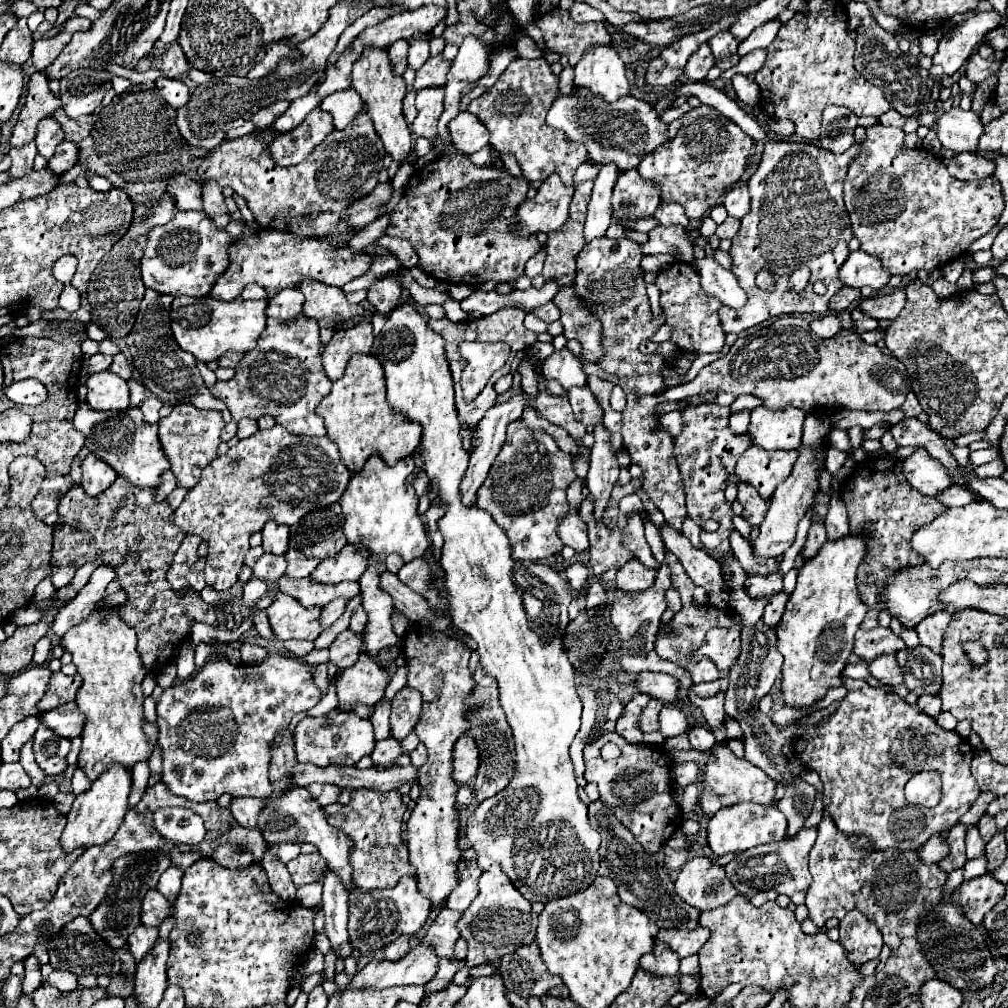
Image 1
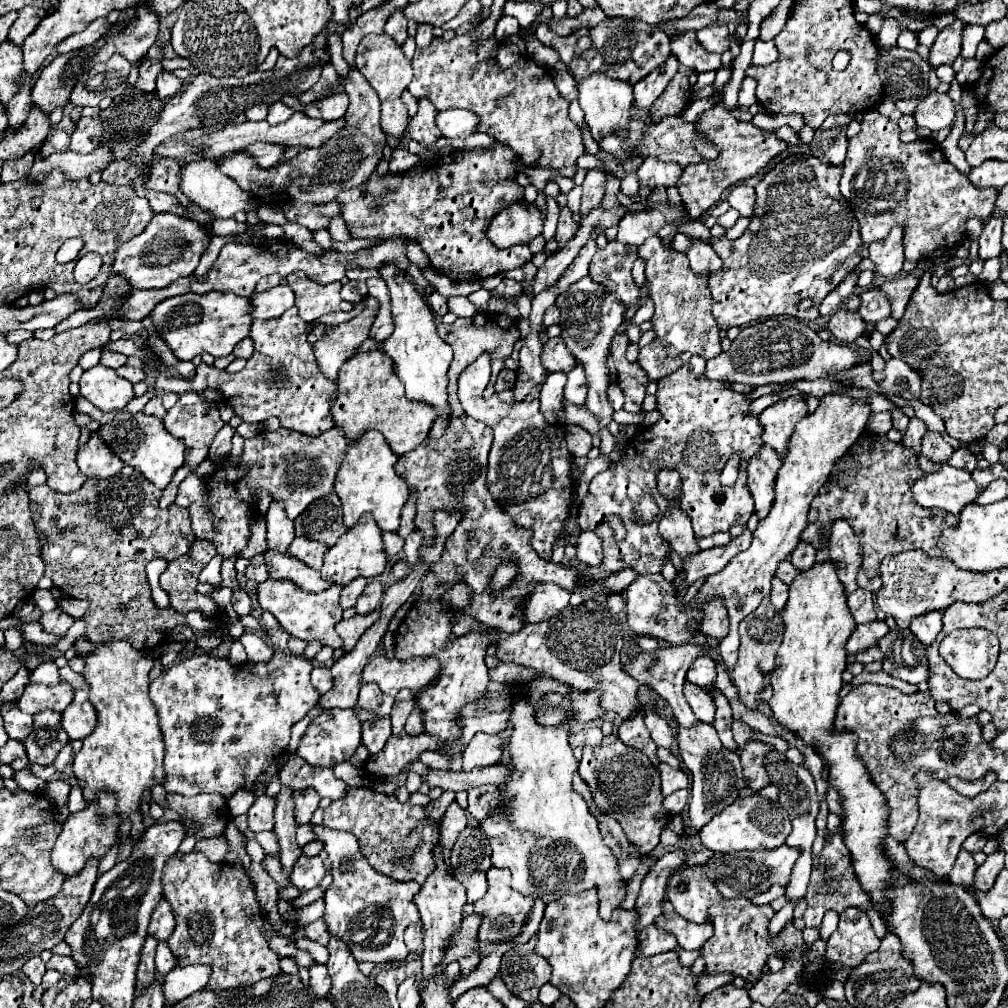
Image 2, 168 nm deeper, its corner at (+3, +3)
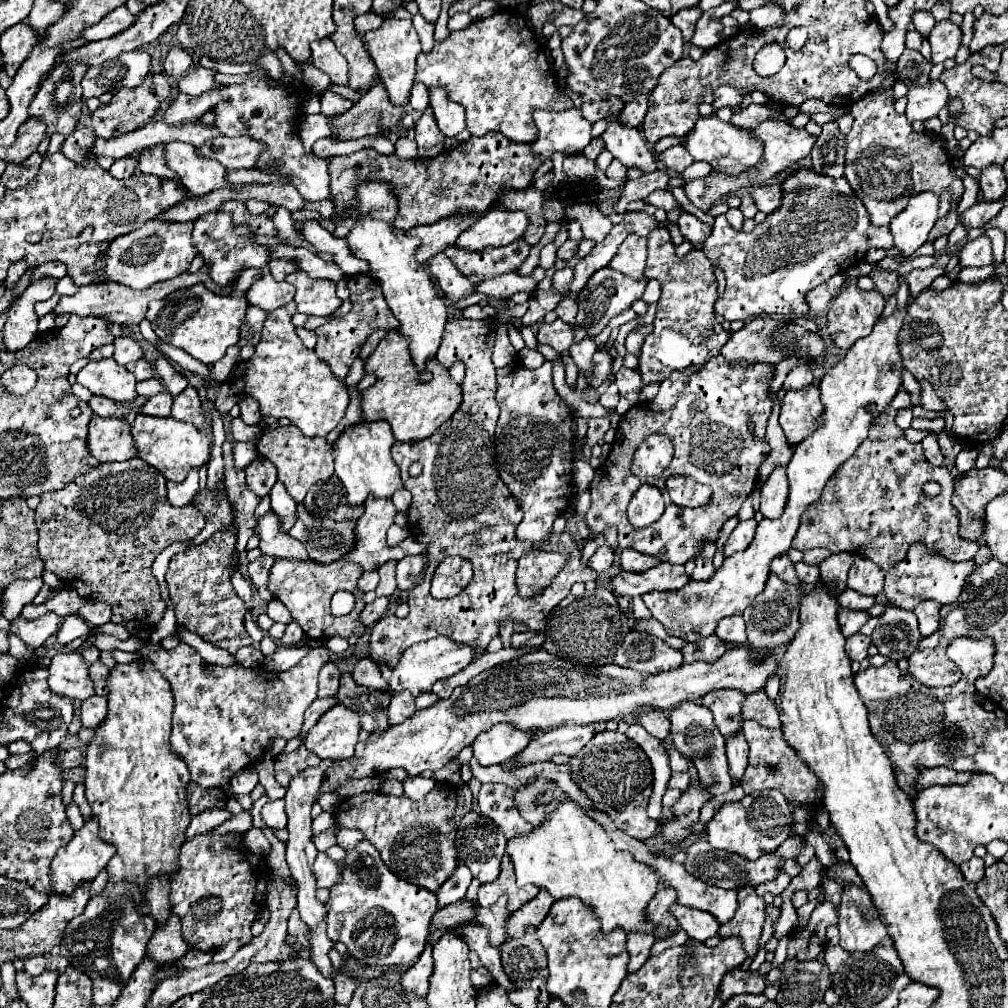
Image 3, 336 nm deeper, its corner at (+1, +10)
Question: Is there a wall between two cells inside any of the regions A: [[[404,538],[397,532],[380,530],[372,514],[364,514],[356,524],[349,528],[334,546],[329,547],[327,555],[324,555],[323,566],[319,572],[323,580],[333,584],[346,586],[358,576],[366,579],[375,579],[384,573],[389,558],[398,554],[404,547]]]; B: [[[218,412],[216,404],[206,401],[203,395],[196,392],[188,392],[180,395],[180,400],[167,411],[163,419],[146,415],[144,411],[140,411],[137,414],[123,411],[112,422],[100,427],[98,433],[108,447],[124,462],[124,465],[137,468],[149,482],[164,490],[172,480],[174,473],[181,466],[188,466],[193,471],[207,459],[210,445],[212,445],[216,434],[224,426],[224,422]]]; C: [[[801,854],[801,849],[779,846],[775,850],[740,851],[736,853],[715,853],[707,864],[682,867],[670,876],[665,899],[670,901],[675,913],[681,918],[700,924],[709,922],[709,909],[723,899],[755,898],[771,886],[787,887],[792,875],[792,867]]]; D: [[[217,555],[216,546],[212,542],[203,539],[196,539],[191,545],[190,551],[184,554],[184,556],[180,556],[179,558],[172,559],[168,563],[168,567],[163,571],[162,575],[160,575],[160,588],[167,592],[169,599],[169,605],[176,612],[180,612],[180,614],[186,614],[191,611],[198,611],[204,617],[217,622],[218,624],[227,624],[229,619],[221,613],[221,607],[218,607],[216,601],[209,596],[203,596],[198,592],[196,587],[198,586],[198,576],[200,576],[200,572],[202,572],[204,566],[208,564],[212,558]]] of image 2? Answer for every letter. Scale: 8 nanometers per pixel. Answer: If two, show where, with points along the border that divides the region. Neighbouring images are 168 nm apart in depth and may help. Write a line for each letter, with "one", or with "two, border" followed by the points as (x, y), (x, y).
A: two, border (383, 531), (382, 541), (385, 553), (389, 557)
B: two, border (163, 419), (163, 425), (185, 444), (185, 464)
C: two, border (703, 865), (703, 873), (714, 884), (723, 898)
D: one

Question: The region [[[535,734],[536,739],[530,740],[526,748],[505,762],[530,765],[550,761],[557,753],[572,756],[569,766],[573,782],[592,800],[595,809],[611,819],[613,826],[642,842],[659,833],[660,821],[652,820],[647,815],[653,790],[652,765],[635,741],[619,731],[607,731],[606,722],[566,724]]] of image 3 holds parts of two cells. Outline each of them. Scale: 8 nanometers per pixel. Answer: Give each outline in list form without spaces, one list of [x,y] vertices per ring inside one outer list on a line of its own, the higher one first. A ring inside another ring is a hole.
[[[597,722],[588,725],[566,724],[542,733],[535,733],[536,739],[530,740],[526,748],[505,762],[530,765],[550,761],[557,753],[573,756],[579,749],[586,746],[594,735],[604,730],[606,730],[606,722]]]
[[[601,731],[572,756],[569,766],[573,782],[592,800],[595,809],[611,819],[613,826],[642,842],[659,833],[660,821],[647,815],[653,790],[652,765],[635,741],[619,731]]]

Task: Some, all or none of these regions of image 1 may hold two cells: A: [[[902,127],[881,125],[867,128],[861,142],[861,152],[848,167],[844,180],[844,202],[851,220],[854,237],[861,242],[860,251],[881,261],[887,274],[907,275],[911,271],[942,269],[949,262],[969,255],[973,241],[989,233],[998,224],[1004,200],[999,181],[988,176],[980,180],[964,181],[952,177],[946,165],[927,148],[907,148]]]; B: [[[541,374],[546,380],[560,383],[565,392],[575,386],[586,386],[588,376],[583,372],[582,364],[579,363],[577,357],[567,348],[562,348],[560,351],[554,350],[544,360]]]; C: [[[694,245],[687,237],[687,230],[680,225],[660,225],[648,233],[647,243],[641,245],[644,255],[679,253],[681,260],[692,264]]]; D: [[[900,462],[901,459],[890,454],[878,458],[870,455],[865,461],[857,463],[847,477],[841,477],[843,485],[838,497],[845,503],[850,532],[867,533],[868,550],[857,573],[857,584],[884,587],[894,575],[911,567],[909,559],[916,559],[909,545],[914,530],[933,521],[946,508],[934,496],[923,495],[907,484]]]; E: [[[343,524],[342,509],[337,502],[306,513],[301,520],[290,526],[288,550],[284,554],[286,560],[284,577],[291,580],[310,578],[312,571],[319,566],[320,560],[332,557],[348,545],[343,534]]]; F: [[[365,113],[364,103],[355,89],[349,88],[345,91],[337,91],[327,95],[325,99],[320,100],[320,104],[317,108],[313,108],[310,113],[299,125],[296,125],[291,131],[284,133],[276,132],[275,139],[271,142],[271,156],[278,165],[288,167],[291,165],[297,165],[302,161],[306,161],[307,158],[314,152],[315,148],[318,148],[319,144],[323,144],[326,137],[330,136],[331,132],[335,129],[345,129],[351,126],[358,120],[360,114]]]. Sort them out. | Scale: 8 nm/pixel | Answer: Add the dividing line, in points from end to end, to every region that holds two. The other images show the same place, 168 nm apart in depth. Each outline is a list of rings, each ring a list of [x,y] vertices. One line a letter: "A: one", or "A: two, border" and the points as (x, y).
A: one
B: one
C: one
D: one
E: two, border (288, 548), (295, 548), (304, 555), (315, 557), (319, 560)
F: two, border (318, 107), (331, 115), (332, 125), (335, 128)

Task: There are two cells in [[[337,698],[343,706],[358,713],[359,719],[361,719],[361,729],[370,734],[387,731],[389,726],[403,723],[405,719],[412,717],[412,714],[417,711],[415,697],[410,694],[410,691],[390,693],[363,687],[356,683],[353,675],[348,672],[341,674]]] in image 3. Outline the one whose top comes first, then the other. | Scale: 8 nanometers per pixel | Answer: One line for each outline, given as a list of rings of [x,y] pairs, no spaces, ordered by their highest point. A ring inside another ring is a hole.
[[[350,673],[341,674],[338,702],[358,713],[361,729],[368,733],[379,733],[388,730],[388,706],[390,692],[378,691],[361,686]]]
[[[410,691],[391,693],[388,706],[389,726],[403,723],[405,719],[412,717],[416,711],[415,697],[410,694]]]

